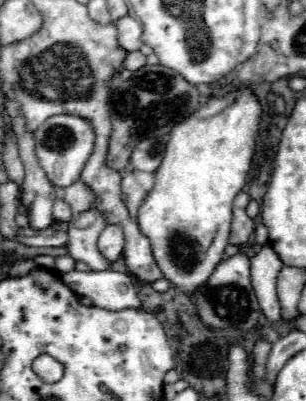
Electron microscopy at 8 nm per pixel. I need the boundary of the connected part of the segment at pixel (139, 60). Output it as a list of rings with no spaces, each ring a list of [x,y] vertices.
[[[133,51],[133,53],[127,53],[127,59],[125,59],[125,69],[129,71],[137,71],[139,67],[145,65],[145,55],[141,51]]]

